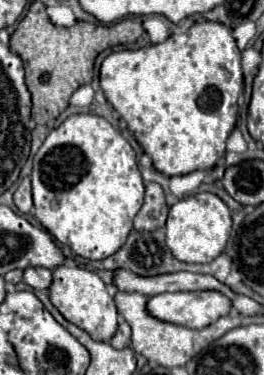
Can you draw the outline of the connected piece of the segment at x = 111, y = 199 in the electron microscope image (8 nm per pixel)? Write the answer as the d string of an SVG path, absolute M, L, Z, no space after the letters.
M95 114L69 116L45 138L33 160L31 182L37 220L57 238L57 242L69 246L77 256L87 260L105 260L125 244L129 232L133 230L133 218L141 210L145 196L135 150L119 130Z

